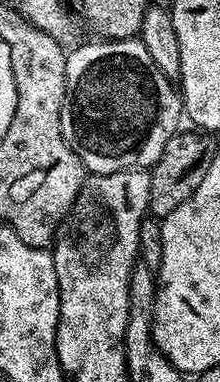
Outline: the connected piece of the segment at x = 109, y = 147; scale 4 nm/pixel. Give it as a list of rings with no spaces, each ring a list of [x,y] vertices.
[[[128,37],[126,41],[111,41],[108,39],[96,39],[90,45],[81,45],[78,49],[69,49],[65,58],[65,102],[61,108],[61,130],[63,139],[75,151],[90,174],[118,173],[124,169],[139,169],[142,171],[152,170],[153,164],[163,155],[163,147],[167,147],[167,139],[171,139],[178,132],[180,121],[183,121],[183,102],[178,86],[166,77],[151,63],[151,55],[147,55],[147,47],[137,37]]]

